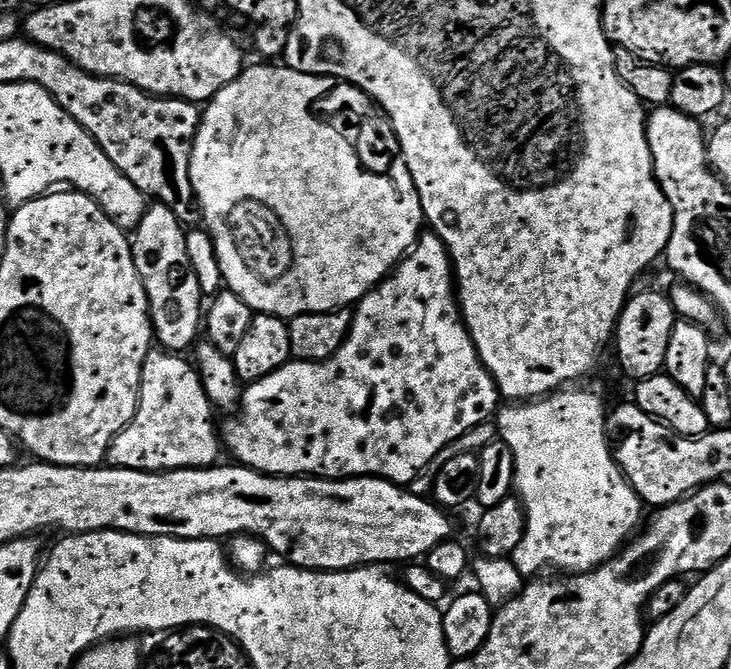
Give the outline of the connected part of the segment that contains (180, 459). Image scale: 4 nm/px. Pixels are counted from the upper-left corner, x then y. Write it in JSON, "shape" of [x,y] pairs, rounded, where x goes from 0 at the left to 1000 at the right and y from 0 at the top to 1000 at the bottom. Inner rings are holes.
{"shape":[[[209,523],[204,526],[200,541],[194,547],[194,565],[192,567],[192,593],[189,595],[189,607],[183,625],[163,646],[160,652],[153,656],[153,664],[148,668],[148,679],[145,683],[146,692],[156,700],[171,700],[172,703],[194,703],[196,706],[231,706],[239,700],[289,700],[297,692],[295,688],[304,674],[304,658],[298,650],[295,653],[295,634],[290,629],[293,611],[290,602],[285,599],[282,583],[274,570],[274,559],[268,555],[261,543],[252,540],[250,531],[228,523]]]}

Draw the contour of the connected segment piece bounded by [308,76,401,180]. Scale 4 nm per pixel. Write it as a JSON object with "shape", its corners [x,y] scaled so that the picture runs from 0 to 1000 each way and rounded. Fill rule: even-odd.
{"shape":[[[449,114],[449,132],[443,132],[438,143],[427,143],[427,149],[421,149],[421,179],[432,179],[432,185],[438,185],[438,191],[449,191],[449,197],[460,197],[460,203],[465,203],[465,209],[482,221],[487,251],[492,251],[498,263],[536,269],[539,242],[549,238],[544,200],[518,155],[494,132]]]}

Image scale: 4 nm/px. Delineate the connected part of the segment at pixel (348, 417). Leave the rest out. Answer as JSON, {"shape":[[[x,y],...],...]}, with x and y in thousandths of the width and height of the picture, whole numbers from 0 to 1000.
{"shape":[[[585,344],[569,360],[569,369],[536,402],[536,408],[486,456],[476,504],[450,538],[401,537],[375,553],[375,559],[364,559],[364,565],[346,568],[332,581],[321,617],[323,626],[313,634],[309,649],[306,647],[306,664],[311,671],[313,668],[320,674],[324,686],[321,689],[327,695],[345,700],[349,706],[361,706],[367,712],[420,712],[446,717],[516,712],[518,717],[531,717],[536,723],[562,726],[566,714],[572,714],[572,709],[577,709],[577,703],[583,703],[588,691],[594,691],[620,668],[617,664],[622,658],[632,656],[644,640],[654,638],[661,628],[672,629],[685,598],[676,565],[657,540],[654,523],[635,484],[635,471],[629,468],[629,450],[624,445],[618,389],[613,384],[613,371],[596,354],[595,347]]]}

